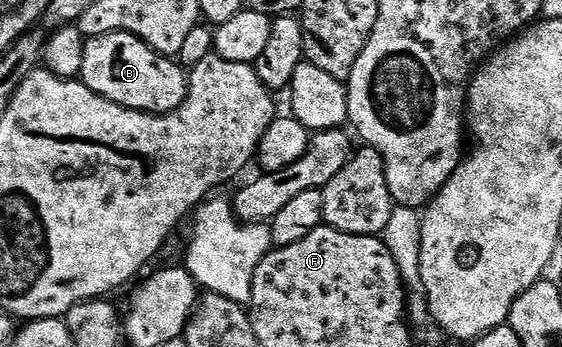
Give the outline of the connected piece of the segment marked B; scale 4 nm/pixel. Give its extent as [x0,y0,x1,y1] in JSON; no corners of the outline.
[79,30,188,114]

